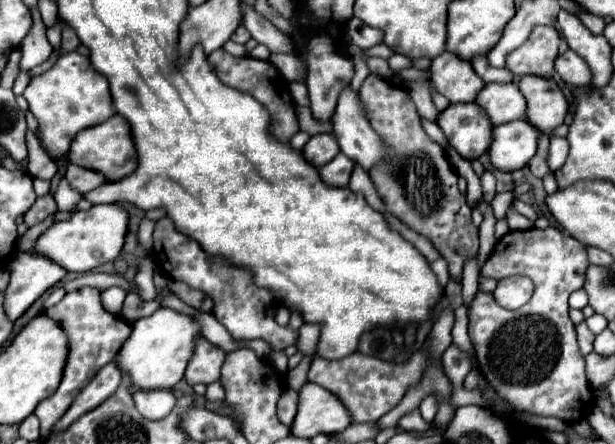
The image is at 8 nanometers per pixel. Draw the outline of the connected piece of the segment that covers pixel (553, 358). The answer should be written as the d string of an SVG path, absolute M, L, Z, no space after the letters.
M548 226L546 230L530 228L530 232L508 232L502 240L498 240L496 248L498 250L494 250L484 264L482 274L496 280L508 276L528 276L534 282L534 294L530 302L518 310L506 310L498 306L496 300L484 292L478 292L476 298L470 302L468 334L476 352L480 372L492 386L496 386L496 394L512 408L538 416L554 416L566 424L578 424L586 420L594 408L594 388L588 384L588 378L584 374L584 356L580 354L576 330L568 316L568 296L584 286L586 268L590 266L586 248L554 226Z

